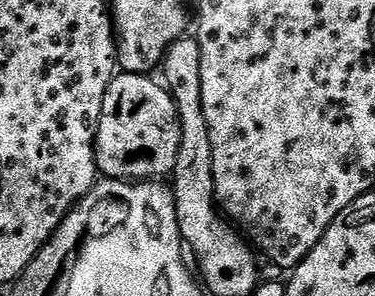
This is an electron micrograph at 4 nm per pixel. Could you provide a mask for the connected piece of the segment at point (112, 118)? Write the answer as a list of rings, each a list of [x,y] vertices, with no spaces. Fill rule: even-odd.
[[[120,71],[111,80],[109,90],[103,99],[103,109],[99,126],[95,130],[95,160],[99,171],[109,180],[128,182],[155,182],[167,178],[175,171],[177,154],[181,146],[179,111],[175,109],[175,99],[158,79],[141,72]]]

